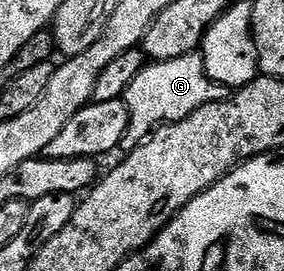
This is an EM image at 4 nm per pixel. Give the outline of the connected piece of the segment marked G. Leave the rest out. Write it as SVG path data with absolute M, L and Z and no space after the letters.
M198 52L147 63L140 70L140 74L132 78L132 86L128 86L124 97L130 111L130 125L122 140L121 151L128 153L136 150L143 140L147 140L163 124L180 122L188 118L188 114L200 110L200 106L223 99L223 96L222 85L211 80L204 66L204 58Z

